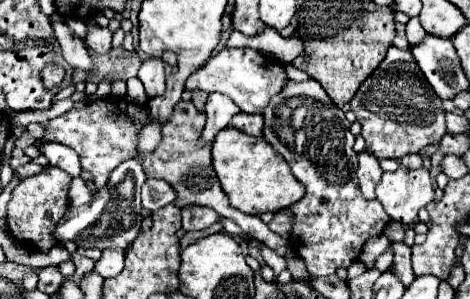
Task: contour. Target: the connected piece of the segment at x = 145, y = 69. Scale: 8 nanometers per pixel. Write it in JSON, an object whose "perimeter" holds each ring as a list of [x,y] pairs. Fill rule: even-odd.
{"perimeter":[[[158,57],[146,59],[138,71],[138,79],[144,83],[144,89],[150,97],[162,95],[166,89],[166,73],[164,73],[162,59]]]}

